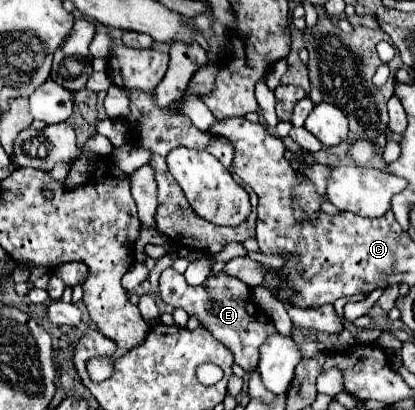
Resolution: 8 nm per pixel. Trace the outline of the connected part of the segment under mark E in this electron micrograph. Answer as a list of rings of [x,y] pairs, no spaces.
[[[165,269],[159,277],[159,297],[163,303],[171,307],[181,307],[189,315],[197,317],[199,323],[227,349],[231,349],[233,359],[237,365],[241,365],[245,371],[257,369],[259,361],[259,345],[265,341],[267,335],[275,333],[273,321],[251,301],[251,289],[227,275],[227,273],[217,273],[207,277],[205,283],[191,287],[183,275],[179,275],[175,269]]]

